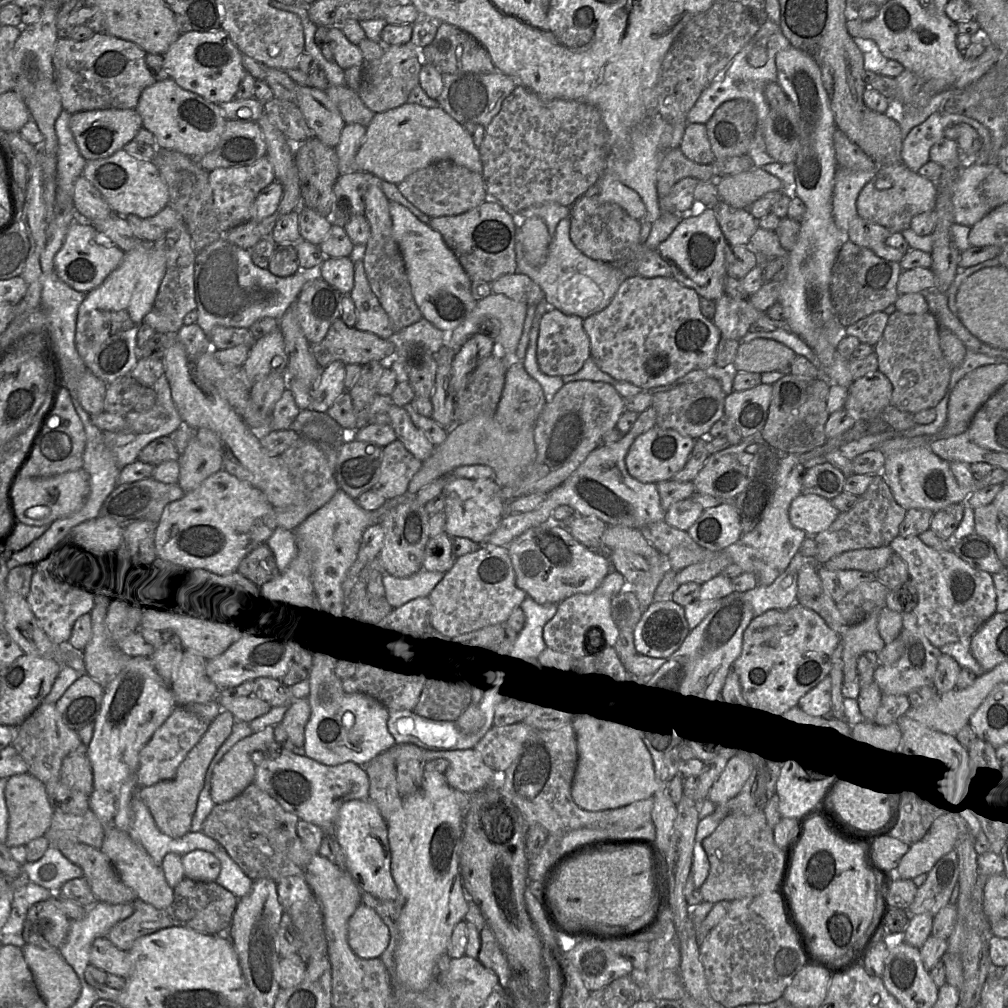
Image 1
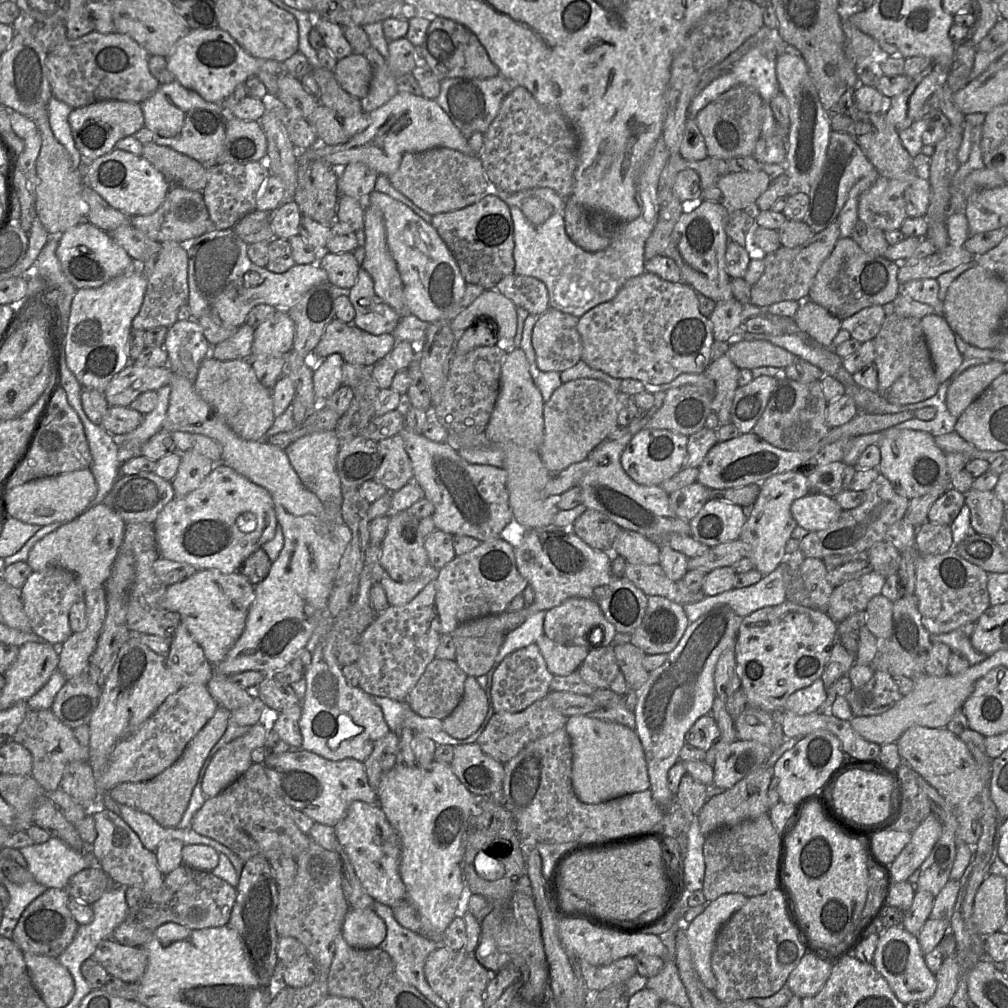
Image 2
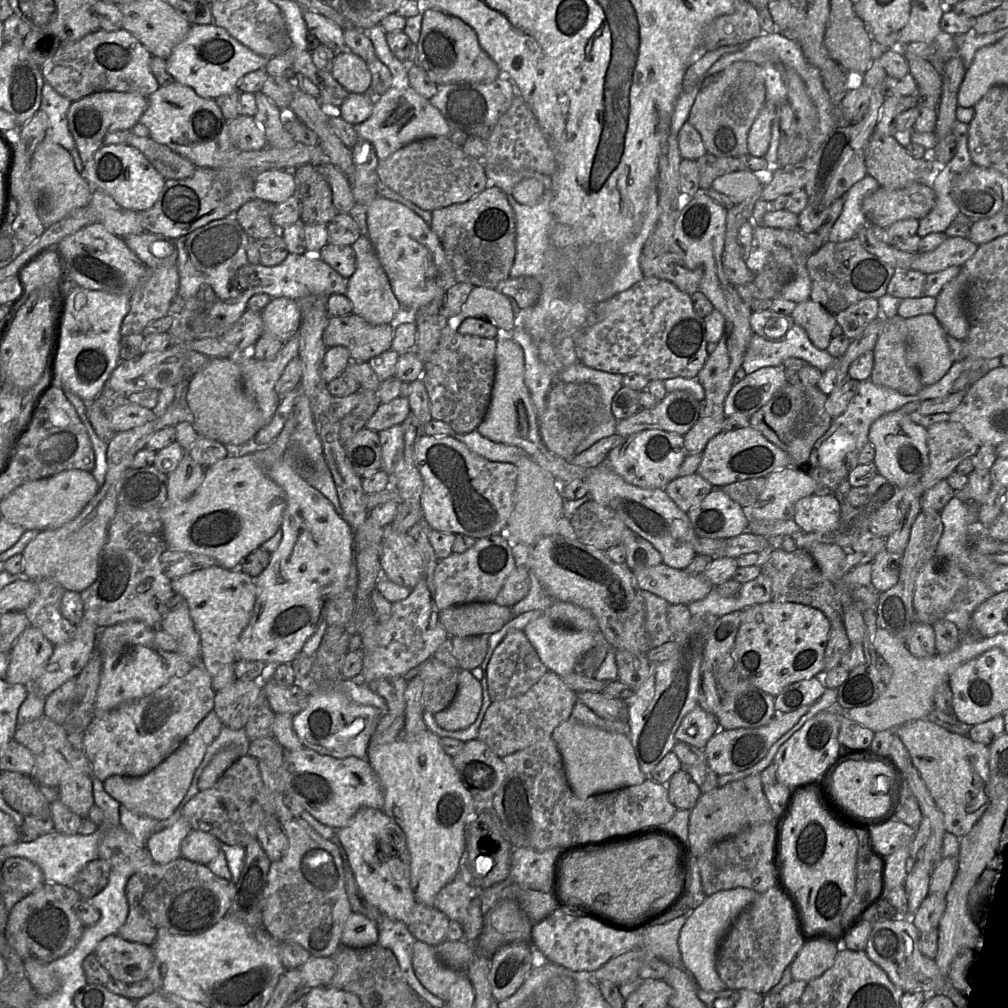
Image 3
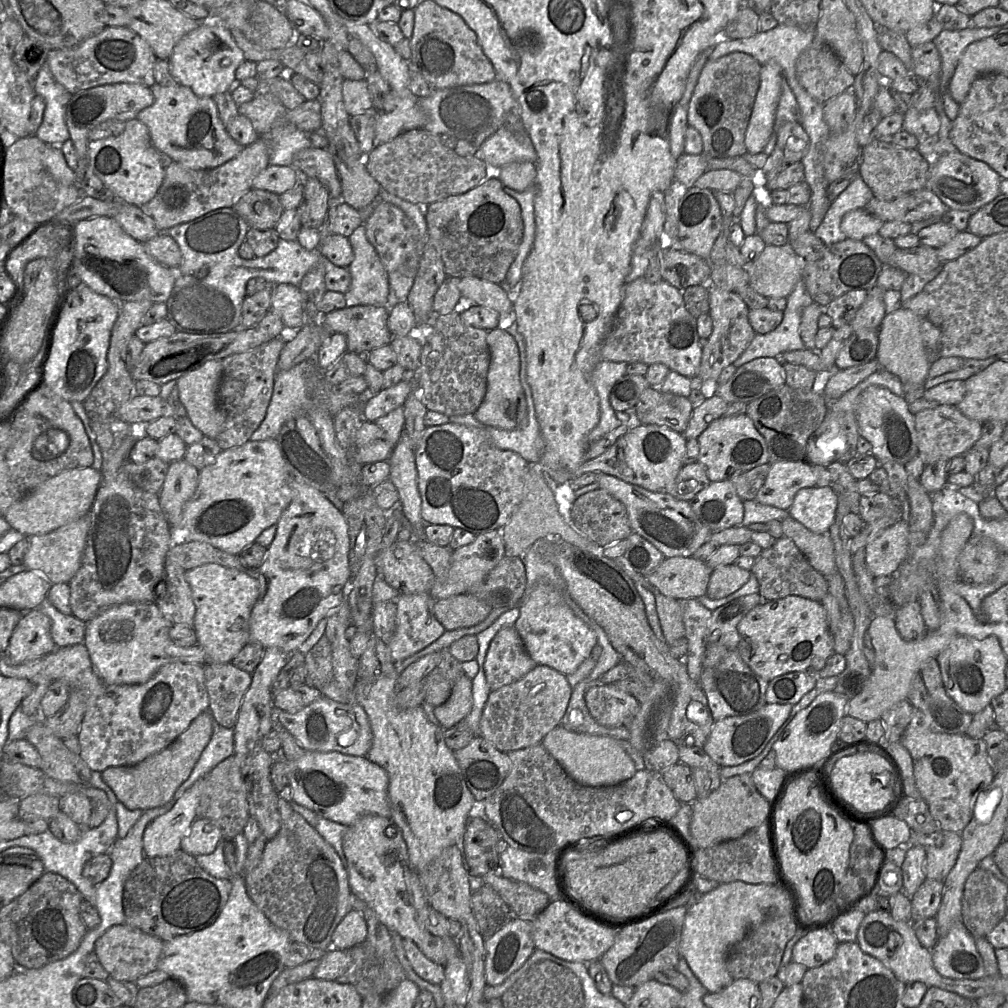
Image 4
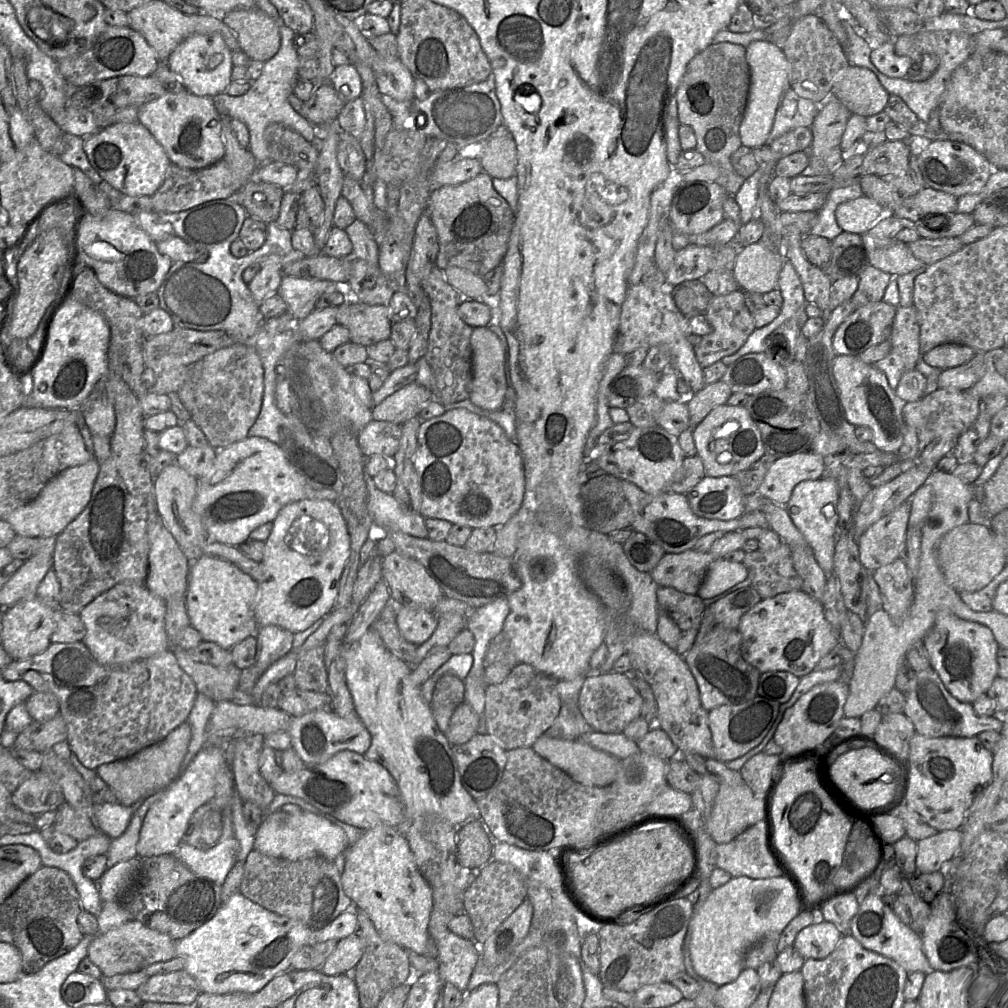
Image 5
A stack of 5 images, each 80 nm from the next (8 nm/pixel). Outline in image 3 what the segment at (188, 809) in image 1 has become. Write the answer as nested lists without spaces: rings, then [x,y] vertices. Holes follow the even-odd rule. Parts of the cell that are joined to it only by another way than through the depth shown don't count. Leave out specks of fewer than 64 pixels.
[[[215,711],[209,712],[180,746],[156,768],[141,777],[112,775],[103,781],[103,787],[129,811],[157,820],[170,818],[185,797],[194,773],[204,758],[209,745],[219,735],[223,724]]]

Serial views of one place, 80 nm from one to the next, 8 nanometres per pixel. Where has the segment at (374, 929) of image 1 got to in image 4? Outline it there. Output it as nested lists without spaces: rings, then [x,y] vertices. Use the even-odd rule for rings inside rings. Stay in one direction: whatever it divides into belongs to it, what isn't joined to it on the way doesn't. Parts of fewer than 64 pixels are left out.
[[[357,911],[348,912],[336,927],[332,936],[333,948],[349,950],[365,941],[367,923]]]

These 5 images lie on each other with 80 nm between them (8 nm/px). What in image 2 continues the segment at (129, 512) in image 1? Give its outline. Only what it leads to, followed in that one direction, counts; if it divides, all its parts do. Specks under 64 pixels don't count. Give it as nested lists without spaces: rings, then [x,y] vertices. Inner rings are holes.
[[[143,471],[133,475],[119,475],[103,502],[125,524],[145,522],[154,525],[160,511],[175,498],[176,494],[170,481],[158,476],[154,471]]]

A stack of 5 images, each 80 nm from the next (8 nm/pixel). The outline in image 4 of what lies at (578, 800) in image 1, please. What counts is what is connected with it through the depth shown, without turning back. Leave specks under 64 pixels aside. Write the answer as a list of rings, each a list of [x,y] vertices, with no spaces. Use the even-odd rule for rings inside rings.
[[[558,726],[550,731],[541,744],[561,765],[564,771],[583,786],[614,786],[632,778],[637,766],[619,740],[568,731]]]

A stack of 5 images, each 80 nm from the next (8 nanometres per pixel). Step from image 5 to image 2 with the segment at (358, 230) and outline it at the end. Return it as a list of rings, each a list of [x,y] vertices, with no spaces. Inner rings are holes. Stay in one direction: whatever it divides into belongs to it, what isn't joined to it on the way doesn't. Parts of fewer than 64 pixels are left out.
[[[358,245],[353,254],[358,264],[357,279],[348,295],[355,310],[353,324],[373,335],[393,334],[400,316],[375,293],[372,278],[363,267],[364,246]]]

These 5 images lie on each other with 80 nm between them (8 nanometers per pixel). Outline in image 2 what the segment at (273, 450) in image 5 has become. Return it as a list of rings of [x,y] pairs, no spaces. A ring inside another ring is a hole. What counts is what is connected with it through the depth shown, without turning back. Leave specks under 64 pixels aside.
[[[215,462],[212,471],[204,479],[204,481],[198,488],[196,488],[195,490],[193,490],[184,497],[176,497],[160,511],[154,522],[154,530],[160,557],[192,565],[198,568],[198,570],[216,569],[222,573],[229,574],[237,571],[241,563],[250,554],[252,554],[257,549],[261,548],[264,543],[266,543],[267,541],[271,540],[274,537],[277,524],[278,523],[274,503],[270,493],[265,488],[251,482],[246,477],[242,476],[234,469],[224,464],[223,462]]]

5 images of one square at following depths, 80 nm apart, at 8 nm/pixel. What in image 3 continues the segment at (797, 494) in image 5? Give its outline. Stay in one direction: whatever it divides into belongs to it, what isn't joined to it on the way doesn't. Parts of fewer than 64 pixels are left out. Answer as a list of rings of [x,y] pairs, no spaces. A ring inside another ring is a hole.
[[[812,494],[795,502],[793,519],[803,532],[829,531],[838,526],[840,514],[835,494]]]

